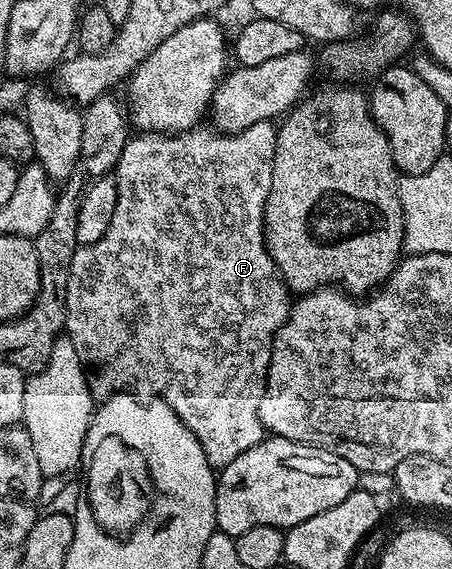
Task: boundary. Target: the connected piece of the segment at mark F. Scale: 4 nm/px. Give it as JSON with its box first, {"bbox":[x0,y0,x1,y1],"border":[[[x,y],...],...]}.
{"bbox":[66,121,290,467],"border":[[[263,121],[263,122],[262,122],[262,123],[254,123],[254,127],[246,127],[246,128],[245,128],[245,129],[243,129],[243,130],[242,130],[242,131],[238,131],[238,132],[237,132],[237,133],[233,133],[233,134],[231,134],[231,133],[222,133],[222,132],[219,132],[219,131],[217,131],[217,130],[216,130],[216,129],[215,129],[215,128],[212,128],[212,127],[207,127],[207,128],[208,128],[208,129],[204,129],[204,128],[205,128],[205,127],[197,127],[197,128],[195,128],[195,129],[189,129],[189,130],[187,130],[187,131],[181,131],[181,132],[178,132],[178,133],[173,133],[173,134],[171,134],[171,135],[148,135],[148,136],[145,136],[145,137],[144,137],[144,138],[143,138],[143,140],[144,140],[144,142],[140,142],[140,141],[136,141],[136,140],[133,140],[133,141],[132,141],[132,142],[131,142],[131,144],[129,144],[129,146],[128,146],[128,148],[127,148],[127,150],[126,150],[126,161],[129,161],[129,163],[130,163],[130,164],[132,164],[132,166],[128,166],[128,165],[127,165],[127,163],[124,163],[124,164],[121,164],[121,165],[120,165],[120,166],[119,166],[119,169],[118,169],[118,178],[117,178],[117,185],[118,185],[118,203],[117,203],[117,204],[116,204],[116,206],[115,206],[115,207],[114,207],[114,215],[113,215],[113,216],[112,216],[112,218],[111,218],[111,219],[110,219],[110,227],[106,227],[106,235],[102,235],[102,239],[98,239],[98,243],[90,243],[90,244],[89,244],[89,245],[82,245],[82,246],[79,246],[79,248],[77,248],[77,250],[76,250],[76,254],[75,254],[75,255],[74,255],[74,259],[73,259],[73,260],[72,260],[72,262],[71,262],[71,263],[70,263],[70,267],[69,267],[69,268],[68,268],[68,283],[67,283],[67,286],[66,286],[66,304],[67,304],[67,307],[68,307],[68,320],[67,320],[67,322],[66,322],[66,333],[67,333],[67,336],[69,336],[69,337],[71,337],[71,338],[72,338],[72,341],[73,341],[73,343],[74,343],[74,347],[76,347],[76,348],[77,348],[77,350],[78,350],[78,351],[79,351],[79,353],[80,353],[80,355],[81,355],[81,357],[82,357],[82,358],[83,358],[83,360],[84,360],[84,361],[85,361],[85,362],[87,362],[87,364],[88,364],[88,365],[89,365],[89,366],[91,366],[91,364],[92,364],[92,365],[93,365],[93,367],[94,367],[94,368],[96,368],[96,378],[95,378],[95,377],[94,377],[94,376],[93,376],[93,377],[92,377],[92,378],[91,378],[91,381],[90,381],[90,384],[91,384],[91,391],[92,391],[92,393],[93,393],[93,394],[96,394],[96,395],[99,395],[99,393],[104,393],[104,394],[103,394],[103,395],[111,395],[111,394],[113,394],[113,393],[115,393],[115,392],[117,392],[117,391],[124,391],[124,390],[127,390],[127,389],[128,389],[128,388],[129,388],[129,387],[136,387],[136,386],[132,386],[132,385],[136,385],[136,384],[140,384],[140,385],[149,385],[149,387],[150,387],[150,388],[152,388],[152,389],[153,389],[153,391],[154,391],[154,392],[156,392],[156,393],[153,393],[153,394],[156,394],[156,395],[162,395],[162,397],[163,397],[163,400],[165,400],[165,401],[167,401],[167,403],[168,403],[168,406],[169,406],[169,407],[171,407],[171,408],[172,408],[172,409],[173,409],[173,411],[175,411],[175,412],[176,412],[176,414],[177,414],[177,415],[179,415],[179,417],[183,417],[183,418],[184,418],[184,425],[185,425],[185,426],[186,426],[186,427],[190,427],[190,431],[194,431],[194,435],[195,435],[195,436],[196,436],[196,437],[197,437],[197,439],[198,439],[198,440],[199,440],[199,441],[201,441],[201,443],[202,443],[202,444],[203,444],[203,445],[204,445],[204,450],[205,450],[205,451],[206,451],[206,455],[207,455],[207,456],[208,456],[208,461],[209,461],[209,463],[210,463],[210,464],[211,464],[211,465],[212,465],[212,466],[213,466],[213,467],[223,467],[223,466],[226,466],[226,465],[228,465],[228,464],[229,464],[229,463],[230,463],[230,462],[232,462],[232,461],[233,461],[233,460],[234,460],[234,459],[238,459],[238,455],[242,455],[242,451],[246,451],[246,450],[247,450],[247,449],[249,449],[249,448],[250,448],[250,447],[254,447],[254,446],[255,446],[255,445],[256,445],[256,444],[257,444],[257,443],[259,443],[259,442],[260,442],[260,441],[263,441],[263,440],[265,440],[265,437],[266,437],[266,430],[265,430],[265,428],[264,428],[264,424],[263,424],[263,423],[262,423],[262,419],[261,419],[261,418],[260,418],[260,415],[259,415],[259,413],[258,413],[258,407],[259,407],[259,404],[260,404],[260,403],[262,403],[262,395],[263,395],[263,394],[264,394],[264,392],[265,392],[265,391],[266,391],[266,379],[267,379],[267,378],[268,378],[268,368],[269,368],[269,367],[270,367],[270,355],[271,355],[271,354],[272,354],[272,344],[273,344],[273,343],[274,343],[274,339],[275,339],[275,338],[276,338],[276,333],[277,333],[277,331],[278,331],[278,330],[279,330],[279,329],[281,329],[281,328],[282,328],[282,327],[283,327],[283,326],[284,326],[284,322],[285,322],[285,321],[287,321],[287,320],[288,320],[288,311],[289,311],[289,308],[290,308],[290,300],[289,300],[289,301],[288,301],[288,297],[289,297],[289,298],[290,298],[290,290],[289,290],[289,288],[288,288],[288,286],[287,286],[287,285],[285,285],[285,284],[284,284],[284,281],[283,281],[283,280],[282,280],[282,278],[280,278],[280,272],[278,272],[278,270],[276,270],[276,264],[275,264],[275,263],[274,263],[274,259],[273,259],[273,258],[272,258],[272,256],[271,256],[271,255],[270,255],[270,251],[269,251],[269,250],[268,250],[268,242],[267,242],[267,240],[266,240],[266,226],[265,226],[265,224],[264,224],[264,208],[265,208],[265,207],[266,207],[266,199],[267,199],[267,198],[268,198],[268,196],[269,196],[269,195],[270,195],[270,183],[271,183],[271,182],[272,182],[272,172],[273,172],[273,171],[274,171],[274,155],[275,155],[275,154],[276,154],[276,135],[277,135],[277,132],[278,132],[278,129],[277,129],[277,126],[276,126],[276,125],[275,125],[275,124],[273,124],[273,122],[272,122],[272,121]]]}

